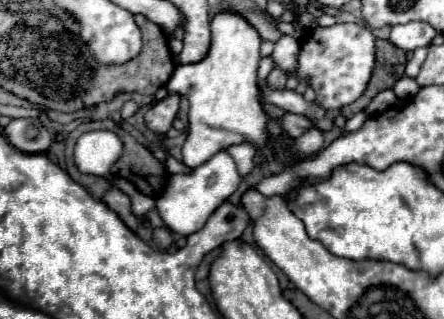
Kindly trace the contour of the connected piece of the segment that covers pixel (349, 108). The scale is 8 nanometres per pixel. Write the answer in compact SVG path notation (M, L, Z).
M377 41L377 65L375 65L373 77L369 81L369 87L365 89L365 93L355 103L345 105L341 109L341 115L345 119L351 119L355 113L363 111L379 91L391 89L395 85L395 81L399 77L403 77L403 71L405 71L403 65L405 63L407 63L405 51L399 51L399 47L395 47L389 41Z

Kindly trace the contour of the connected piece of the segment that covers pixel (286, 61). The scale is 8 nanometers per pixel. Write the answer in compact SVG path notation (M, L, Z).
M281 35L281 39L275 43L275 51L271 53L277 67L283 69L285 73L295 73L297 55L299 55L299 43L291 35Z

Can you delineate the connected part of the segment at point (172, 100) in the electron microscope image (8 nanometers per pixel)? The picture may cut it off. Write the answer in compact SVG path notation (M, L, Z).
M171 93L167 99L159 101L145 113L145 125L157 135L165 135L171 129L171 123L179 111L179 95Z

